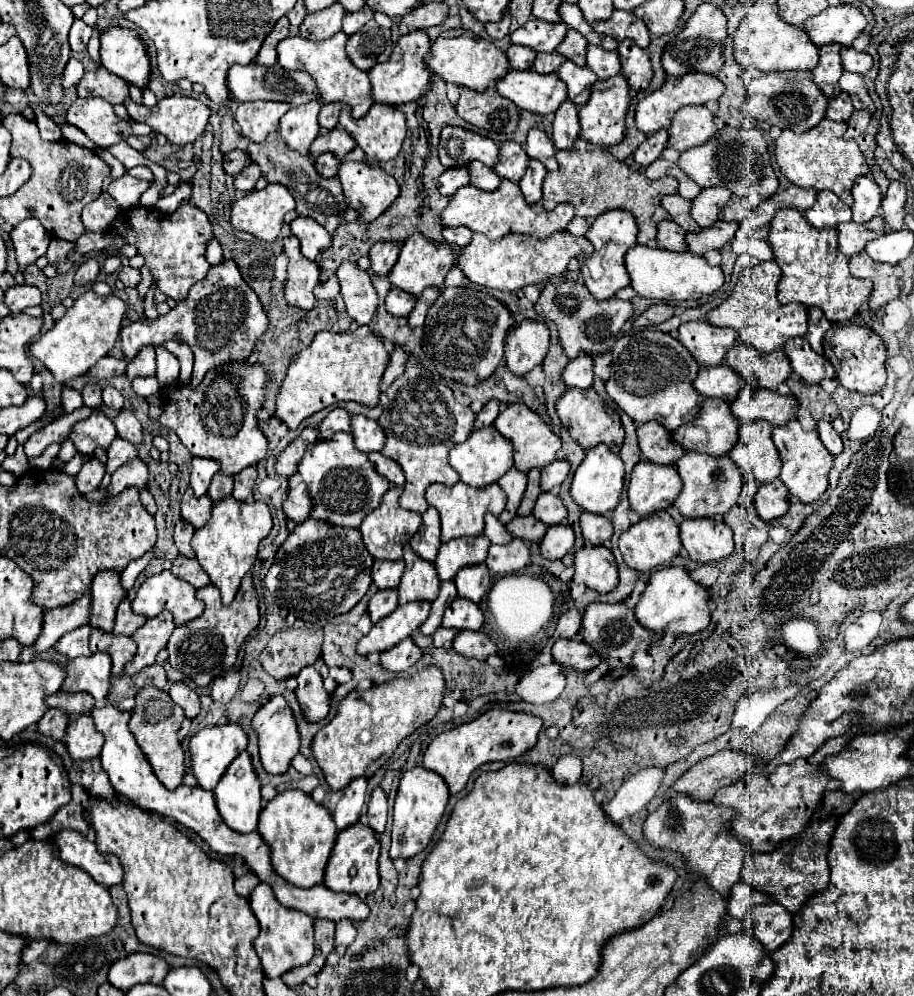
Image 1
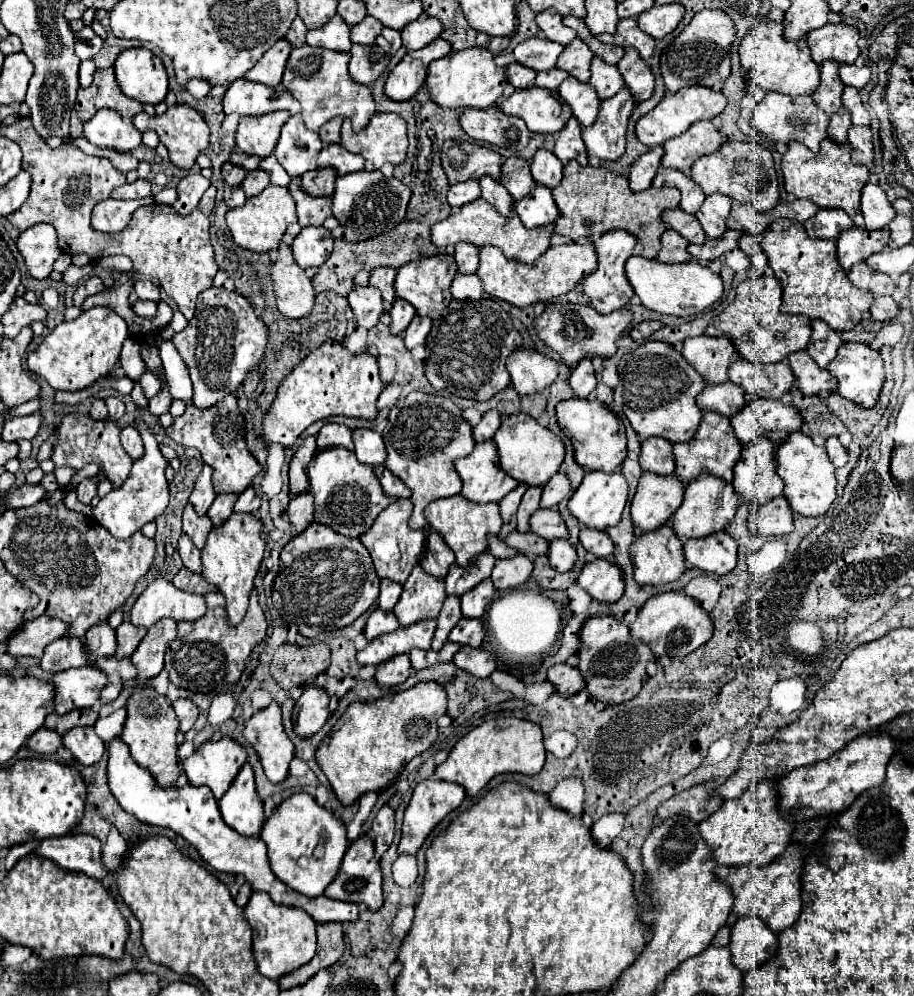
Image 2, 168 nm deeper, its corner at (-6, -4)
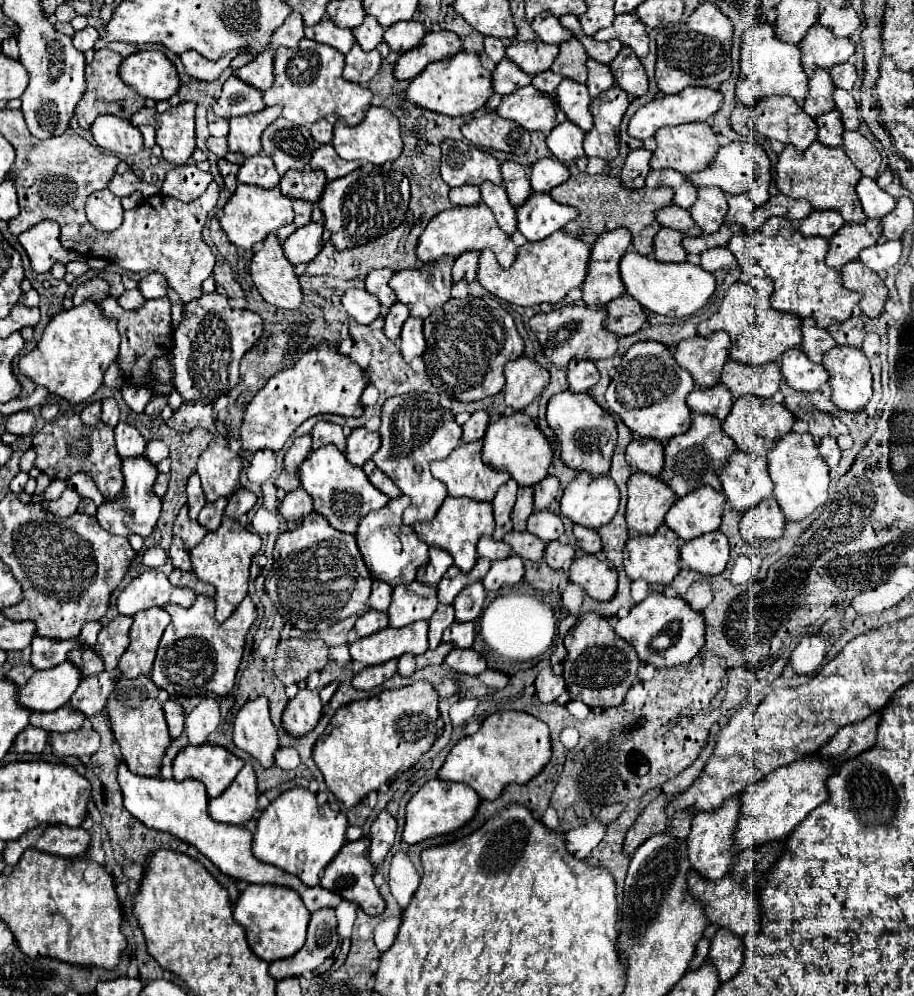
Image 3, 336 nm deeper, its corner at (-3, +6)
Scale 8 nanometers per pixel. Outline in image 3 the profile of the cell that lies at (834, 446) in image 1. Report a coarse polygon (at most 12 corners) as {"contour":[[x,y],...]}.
{"contour":[[823,437],[819,443],[821,457],[829,467],[841,459],[835,437]]}

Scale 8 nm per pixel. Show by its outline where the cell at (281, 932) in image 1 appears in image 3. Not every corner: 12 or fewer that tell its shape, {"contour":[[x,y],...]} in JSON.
{"contour":[[247,885],[233,913],[267,963],[303,947],[311,917],[289,887]]}

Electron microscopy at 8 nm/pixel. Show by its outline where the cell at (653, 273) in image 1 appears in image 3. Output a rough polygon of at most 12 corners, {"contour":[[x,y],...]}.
{"contour":[[621,259],[627,293],[645,309],[685,317],[715,291],[693,263]]}

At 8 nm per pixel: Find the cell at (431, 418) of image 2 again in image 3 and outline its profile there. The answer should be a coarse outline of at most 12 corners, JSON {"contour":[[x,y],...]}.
{"contour":[[437,393],[383,403],[373,461],[411,505],[403,523],[431,521],[447,487],[429,463],[461,443]]}

